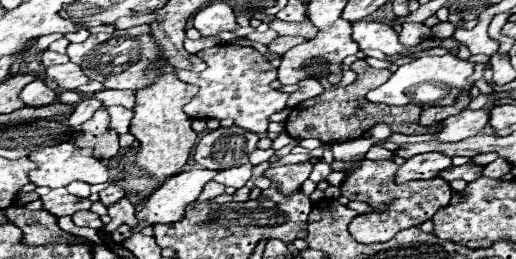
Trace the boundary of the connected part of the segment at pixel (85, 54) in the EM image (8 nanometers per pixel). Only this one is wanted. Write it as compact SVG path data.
M146 25L132 27L128 31L114 31L114 33L98 33L90 35L84 43L70 43L68 45L68 57L70 61L78 63L94 81L100 81L106 89L132 89L138 91L154 81L156 75L172 71L162 59L158 45L154 43L150 29Z

